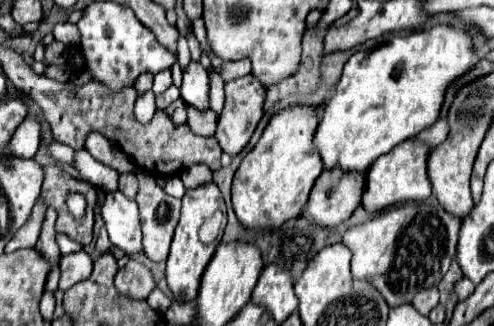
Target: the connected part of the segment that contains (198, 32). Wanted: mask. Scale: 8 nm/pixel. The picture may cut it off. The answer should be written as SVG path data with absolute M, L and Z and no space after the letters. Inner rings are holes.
M198 18L197 20L192 20L191 25L195 32L195 36L201 45L201 48L207 49L207 52L209 52L209 54L211 54L211 52L213 52L213 50L211 50L211 46L209 46L209 40L207 40L206 29L204 26L203 19Z

